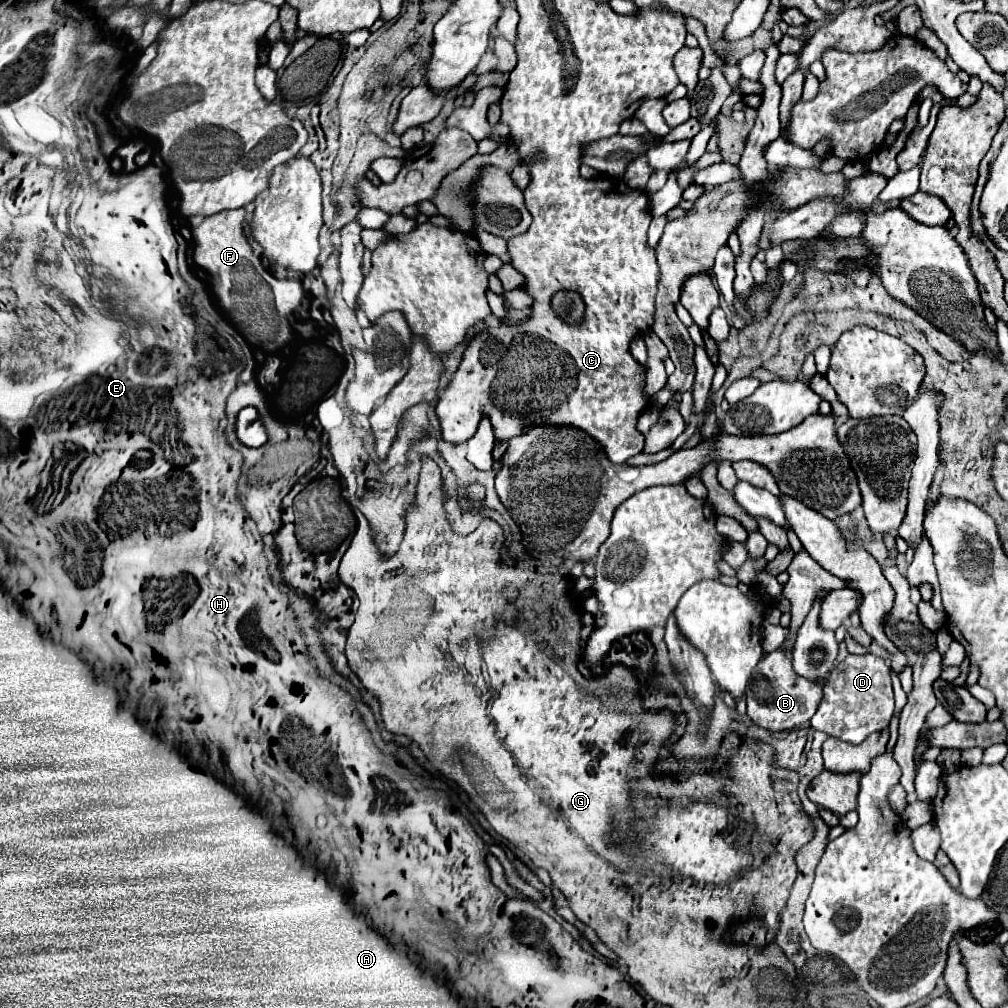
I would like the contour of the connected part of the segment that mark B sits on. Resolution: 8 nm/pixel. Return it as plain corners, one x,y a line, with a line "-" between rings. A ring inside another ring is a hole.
777,649
767,657
763,657
753,669
753,675
749,679
749,687
745,693
747,715
755,725
763,729
787,731
807,723
817,711
821,697
823,697
821,685
795,675
791,669
791,657
787,657
781,649

